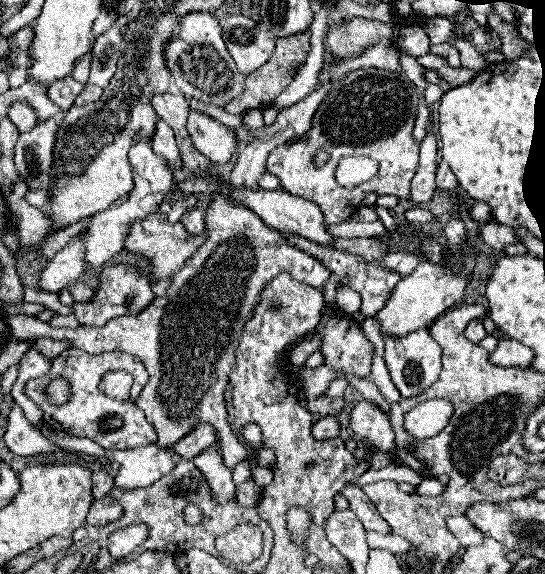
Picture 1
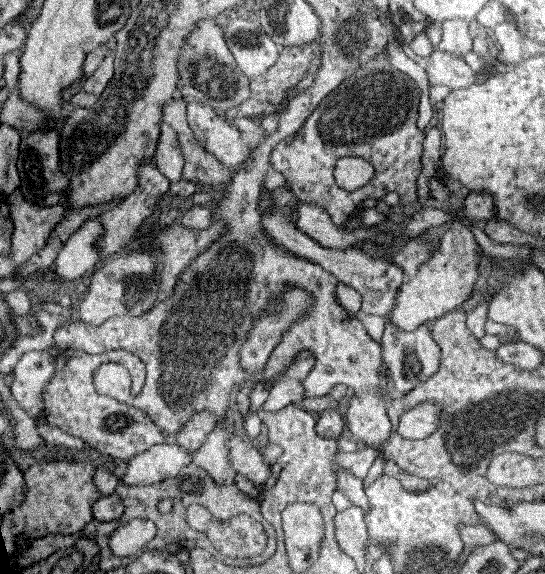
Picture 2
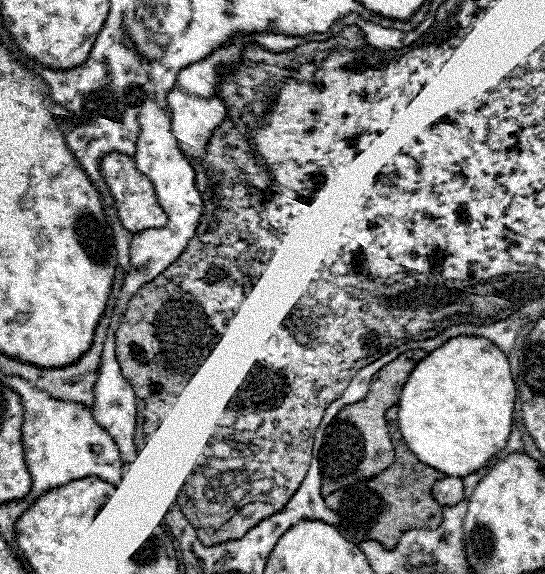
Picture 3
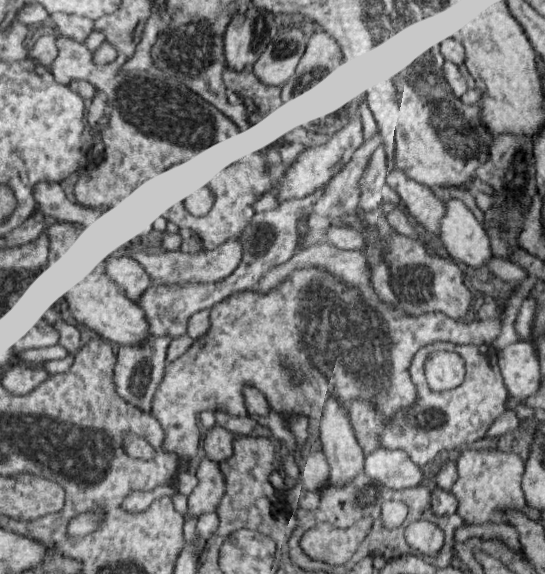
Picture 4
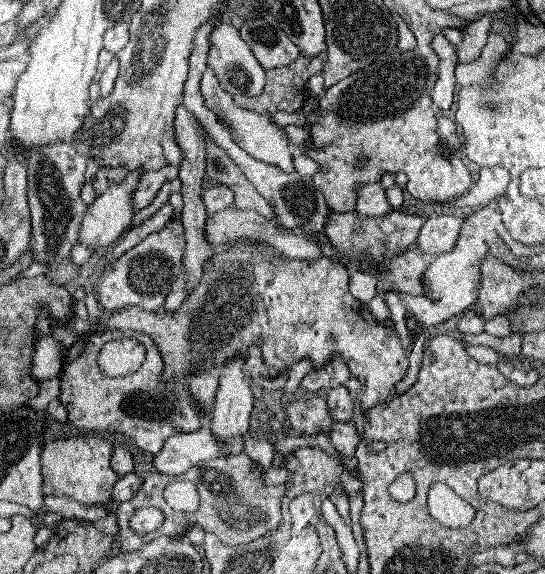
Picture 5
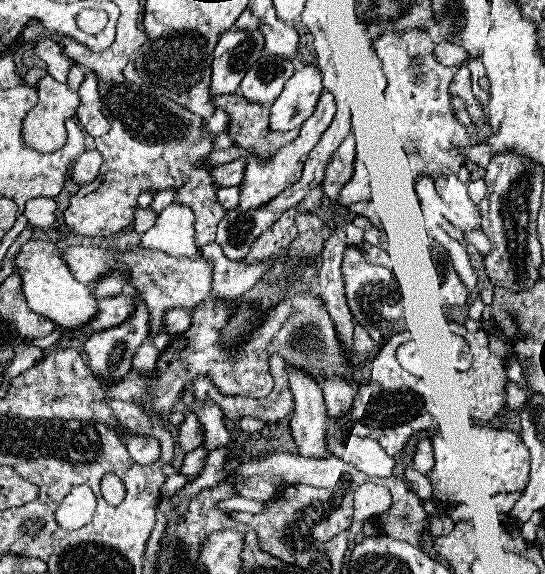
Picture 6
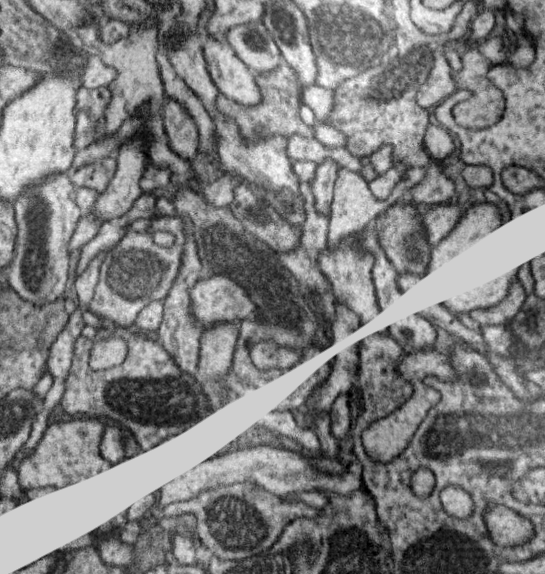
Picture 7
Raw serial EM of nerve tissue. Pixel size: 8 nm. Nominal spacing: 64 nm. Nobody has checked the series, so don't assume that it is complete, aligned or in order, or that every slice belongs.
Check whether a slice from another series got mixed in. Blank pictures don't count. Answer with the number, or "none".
3

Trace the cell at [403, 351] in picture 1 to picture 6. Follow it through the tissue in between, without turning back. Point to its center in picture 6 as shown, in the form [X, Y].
[110, 352]

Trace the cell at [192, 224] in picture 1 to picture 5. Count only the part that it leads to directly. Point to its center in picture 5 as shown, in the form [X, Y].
[219, 198]

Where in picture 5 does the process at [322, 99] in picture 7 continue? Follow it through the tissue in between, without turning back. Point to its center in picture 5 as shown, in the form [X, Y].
[315, 85]

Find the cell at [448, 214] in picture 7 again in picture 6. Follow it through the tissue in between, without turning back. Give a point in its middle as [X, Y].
[88, 264]

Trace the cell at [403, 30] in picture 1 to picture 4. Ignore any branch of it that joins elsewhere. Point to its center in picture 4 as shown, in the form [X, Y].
[106, 54]

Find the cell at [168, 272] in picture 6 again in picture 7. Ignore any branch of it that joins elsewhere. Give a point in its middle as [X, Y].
[350, 274]

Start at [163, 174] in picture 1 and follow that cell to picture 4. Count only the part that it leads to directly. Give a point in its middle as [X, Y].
[419, 199]

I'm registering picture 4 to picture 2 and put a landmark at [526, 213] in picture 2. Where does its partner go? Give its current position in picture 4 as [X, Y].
[5, 213]

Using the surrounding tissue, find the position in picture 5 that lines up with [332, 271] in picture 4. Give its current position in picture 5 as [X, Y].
[227, 234]

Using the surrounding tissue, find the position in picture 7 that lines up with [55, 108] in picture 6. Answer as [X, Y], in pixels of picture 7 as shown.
[469, 83]

